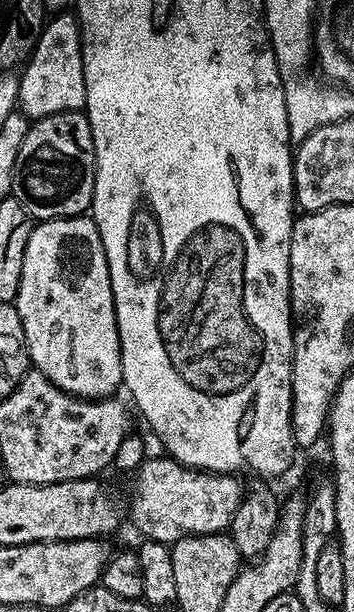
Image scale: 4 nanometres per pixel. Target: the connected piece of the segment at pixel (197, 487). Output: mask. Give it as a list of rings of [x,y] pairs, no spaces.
[[[168,455],[150,456],[135,471],[137,494],[127,517],[137,524],[145,539],[161,539],[165,545],[195,535],[225,533],[235,511],[241,506],[243,488],[236,476],[227,473],[206,473],[189,469]]]

